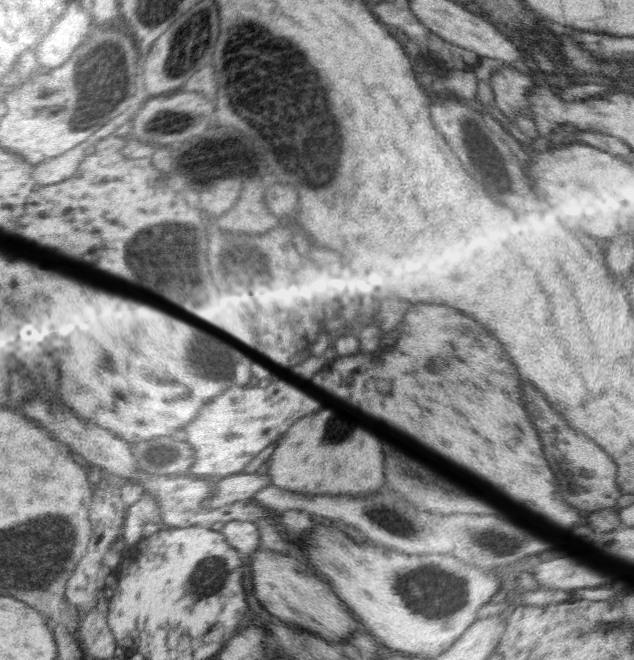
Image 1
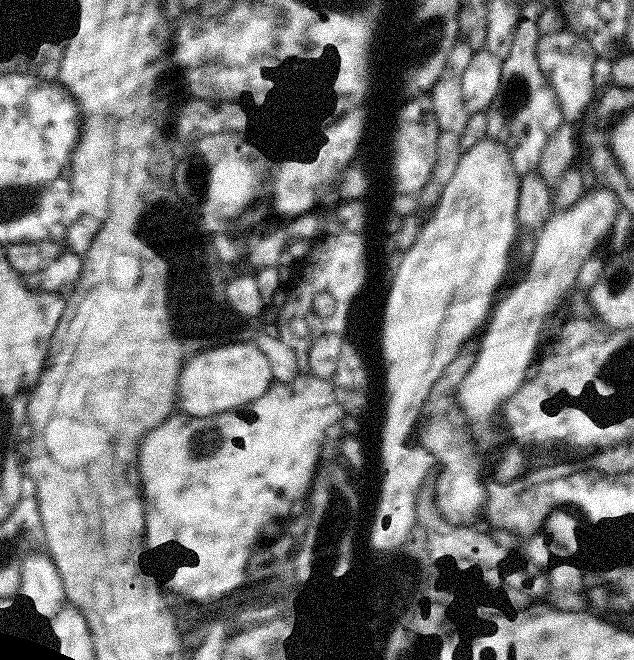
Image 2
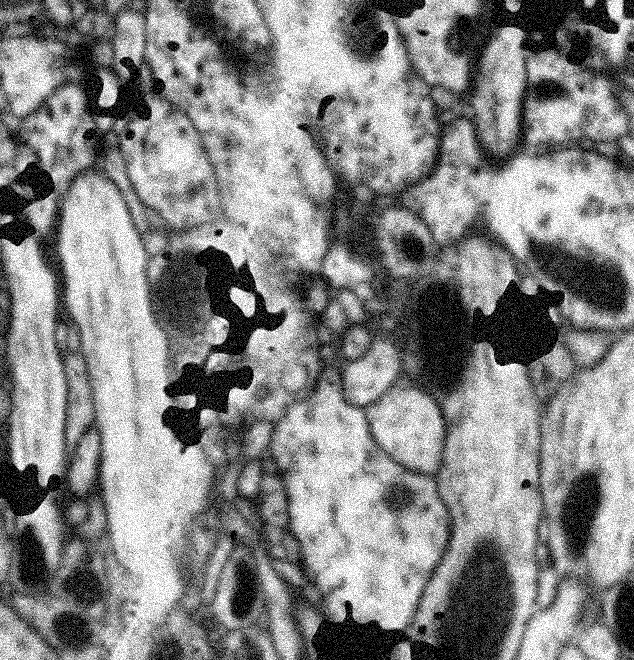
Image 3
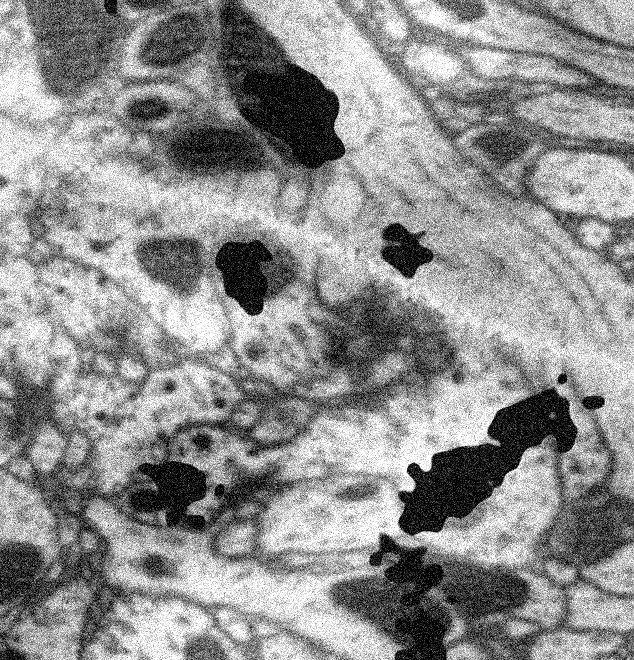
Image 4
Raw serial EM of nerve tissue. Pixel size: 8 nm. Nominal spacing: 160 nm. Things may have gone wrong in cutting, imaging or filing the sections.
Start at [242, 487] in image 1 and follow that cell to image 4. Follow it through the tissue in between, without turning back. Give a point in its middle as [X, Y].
[237, 539]

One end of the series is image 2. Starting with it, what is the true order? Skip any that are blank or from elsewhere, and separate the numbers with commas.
2, 3, 4, 1

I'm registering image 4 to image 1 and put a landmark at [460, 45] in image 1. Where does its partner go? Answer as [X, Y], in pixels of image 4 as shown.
[490, 79]

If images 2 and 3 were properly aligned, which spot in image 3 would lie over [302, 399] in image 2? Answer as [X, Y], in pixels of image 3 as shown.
[321, 428]

